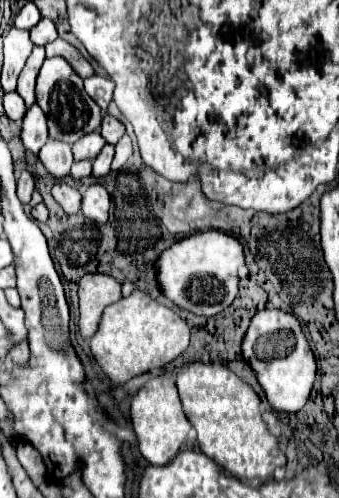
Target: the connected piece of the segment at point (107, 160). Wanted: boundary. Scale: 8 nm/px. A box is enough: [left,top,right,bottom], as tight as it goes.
[93,144,115,178]

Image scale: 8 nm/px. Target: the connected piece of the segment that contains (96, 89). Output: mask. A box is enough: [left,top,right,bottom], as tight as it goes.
[85,76,113,110]

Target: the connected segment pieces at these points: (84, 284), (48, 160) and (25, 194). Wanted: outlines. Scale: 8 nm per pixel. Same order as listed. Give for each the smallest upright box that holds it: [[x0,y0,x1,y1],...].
[[79,274,121,340],[39,140,73,178],[17,170,35,204]]

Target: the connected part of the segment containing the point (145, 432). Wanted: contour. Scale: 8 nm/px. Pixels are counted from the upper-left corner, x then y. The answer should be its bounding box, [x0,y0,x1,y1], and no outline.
[129,376,191,466]

